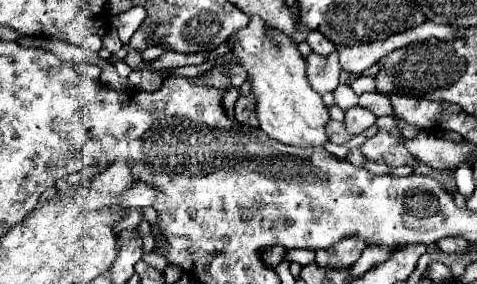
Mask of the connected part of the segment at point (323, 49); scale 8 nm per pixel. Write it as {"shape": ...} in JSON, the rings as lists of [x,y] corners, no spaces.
{"shape":[[[311,31],[311,33],[307,35],[307,43],[309,43],[309,47],[311,47],[315,53],[319,53],[319,55],[329,55],[329,53],[333,53],[333,49],[335,49],[335,45],[333,45],[323,33],[317,33],[317,31]]]}

